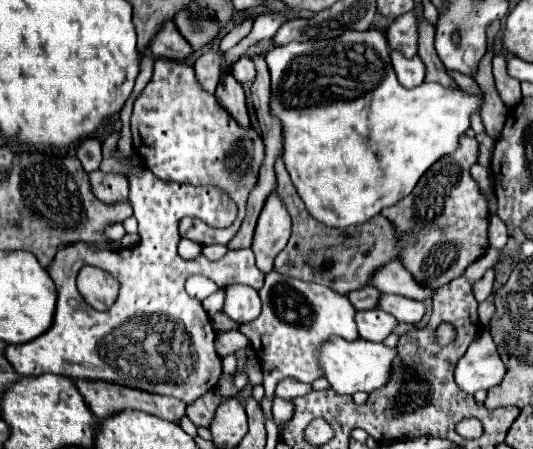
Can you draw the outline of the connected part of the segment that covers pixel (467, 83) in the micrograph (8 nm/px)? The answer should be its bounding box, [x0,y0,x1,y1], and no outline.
[451,72,483,96]

